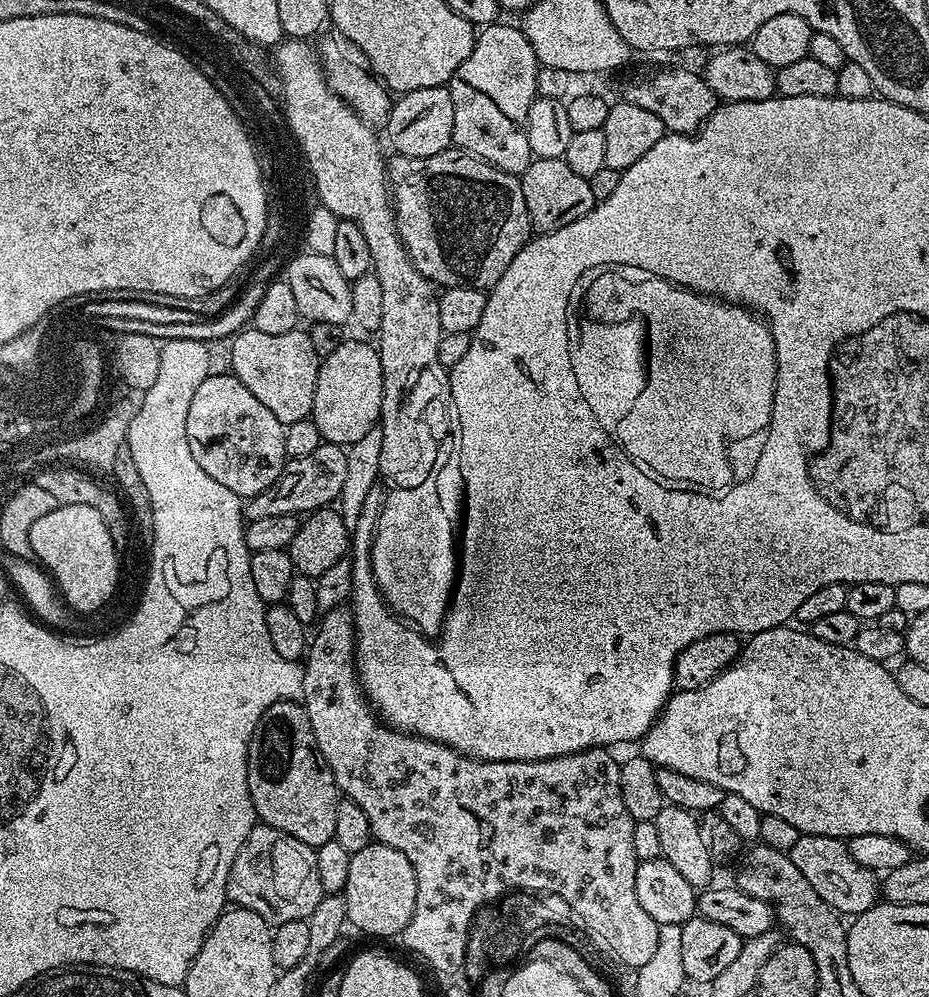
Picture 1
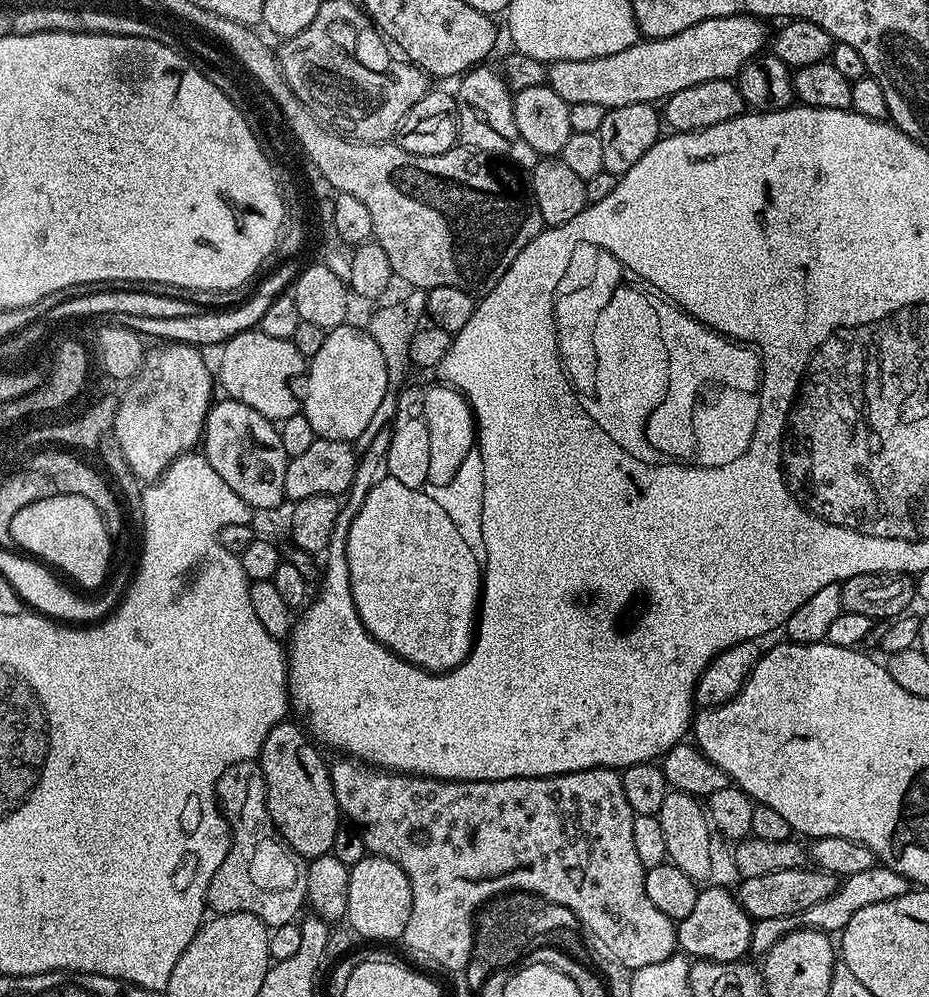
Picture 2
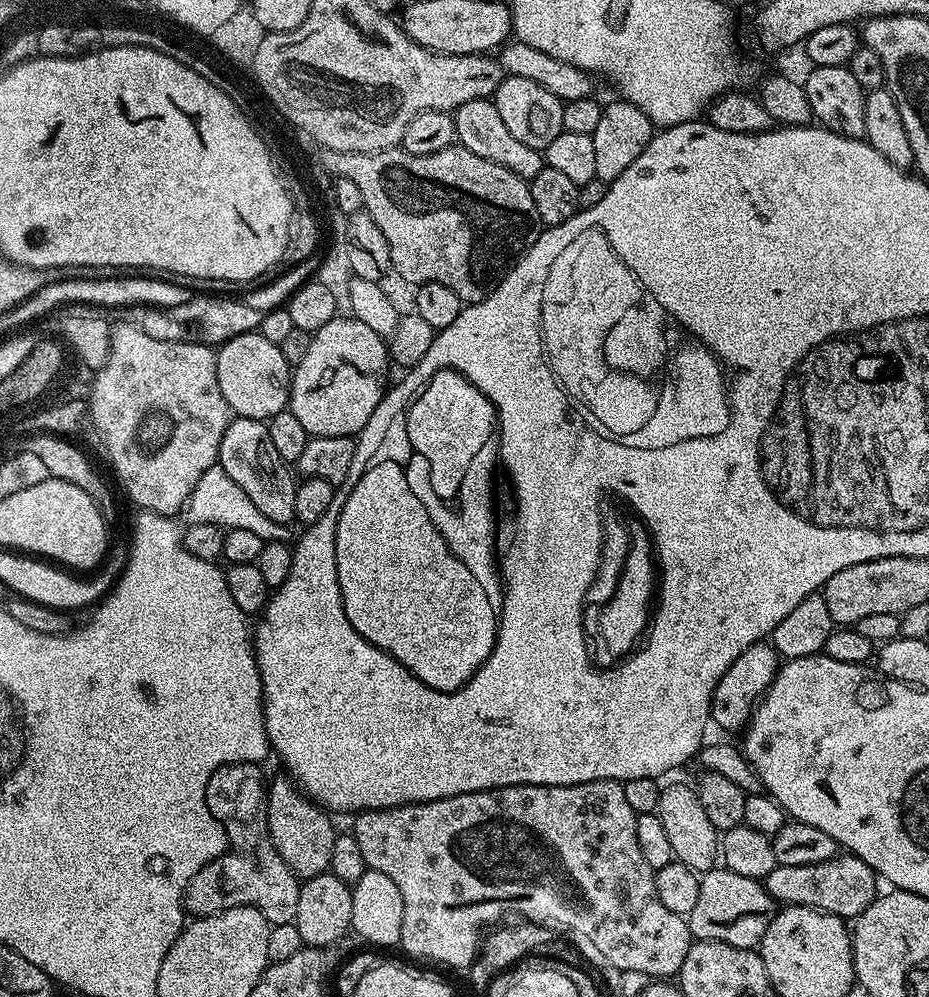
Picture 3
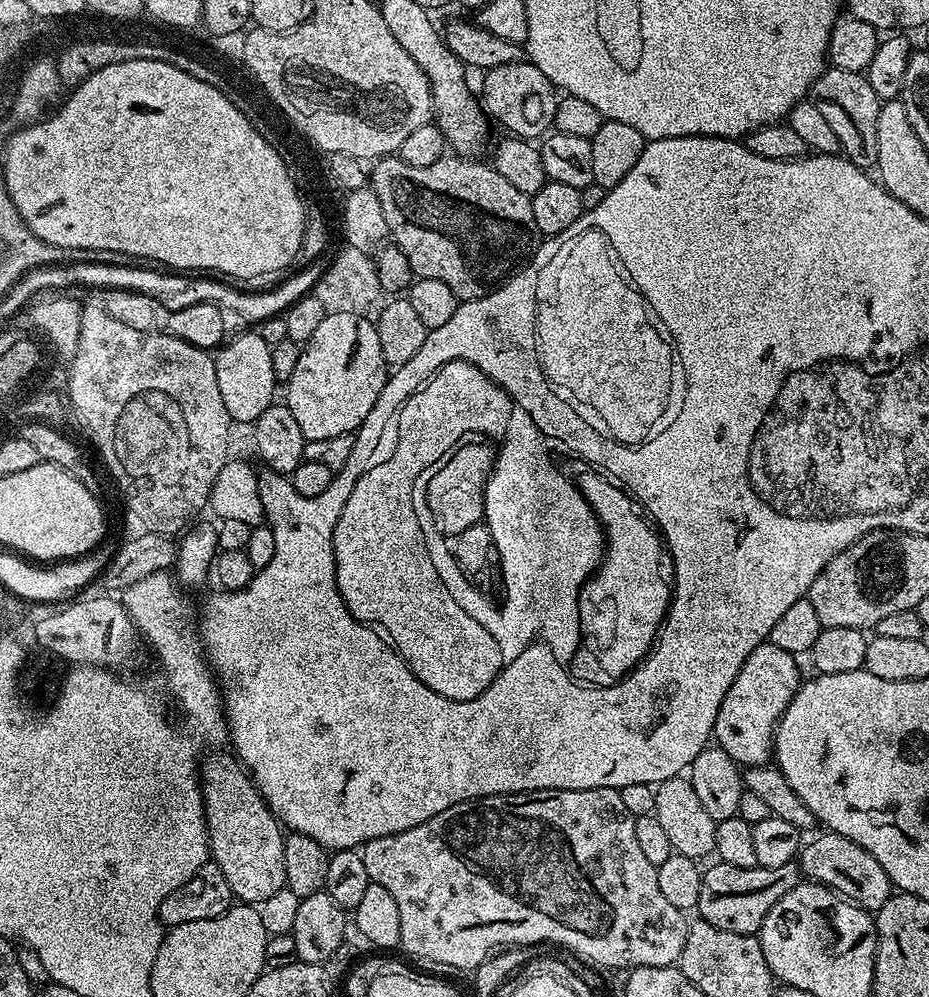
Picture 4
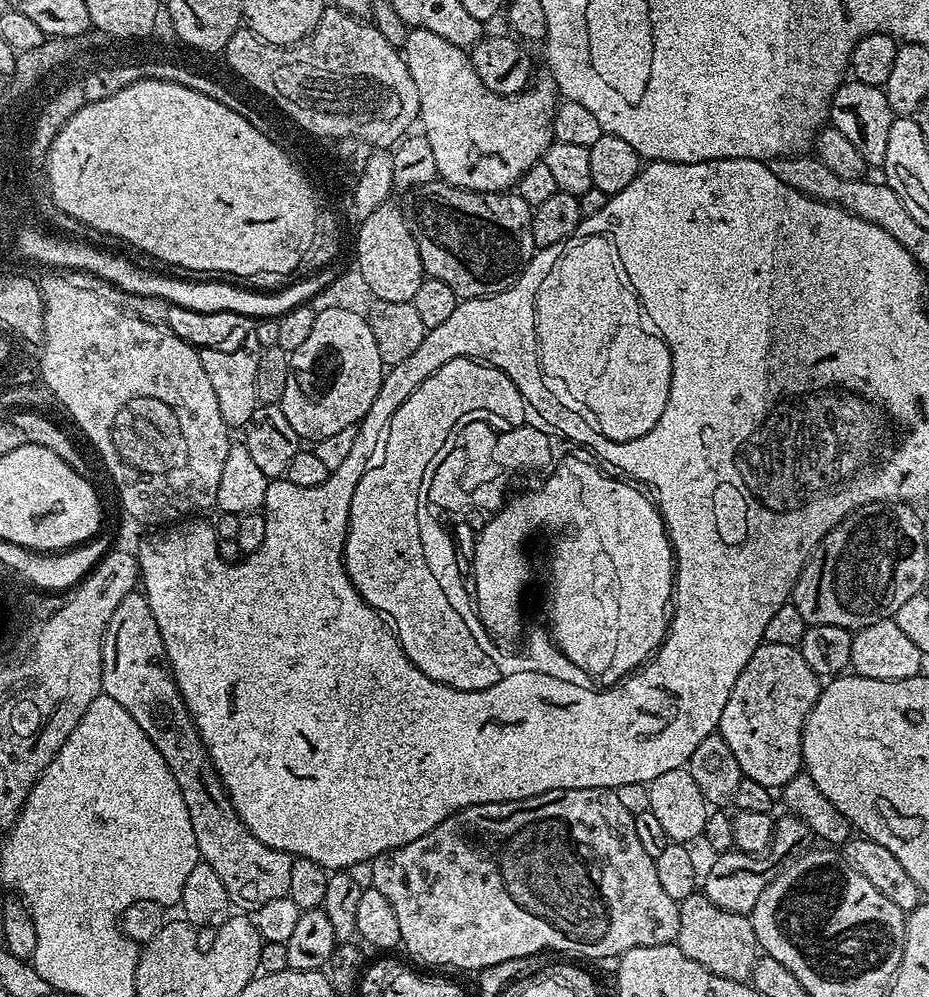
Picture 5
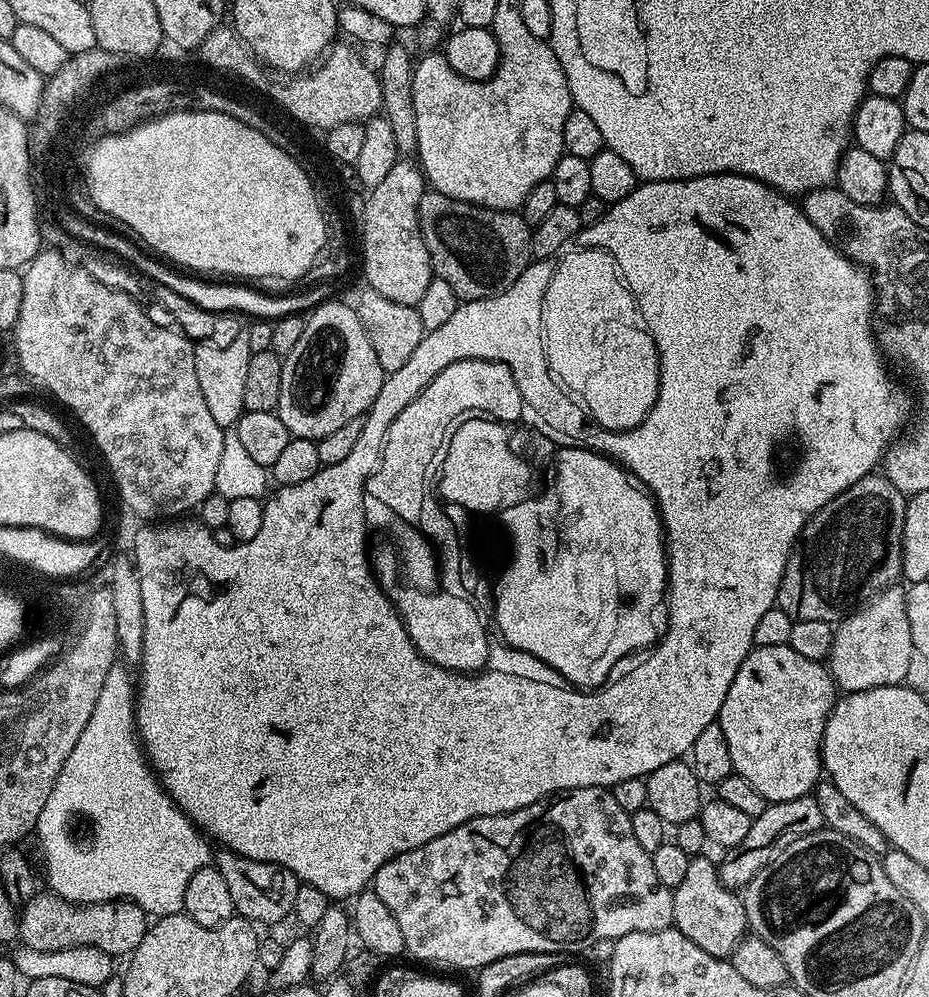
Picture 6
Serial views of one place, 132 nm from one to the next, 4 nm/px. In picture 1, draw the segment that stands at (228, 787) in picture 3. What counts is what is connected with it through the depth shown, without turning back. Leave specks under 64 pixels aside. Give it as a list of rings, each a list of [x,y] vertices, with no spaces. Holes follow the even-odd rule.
[[[263,822],[257,823],[256,827],[250,830],[246,842],[242,842],[234,858],[234,866],[230,866],[226,890],[228,900],[235,907],[254,910],[254,914],[258,914],[270,926],[282,922],[307,920],[310,914],[314,914],[314,906],[318,906],[318,902],[326,895],[322,880],[318,878],[316,849],[306,846],[306,842],[298,842],[298,838],[290,838],[290,834],[271,828]]]

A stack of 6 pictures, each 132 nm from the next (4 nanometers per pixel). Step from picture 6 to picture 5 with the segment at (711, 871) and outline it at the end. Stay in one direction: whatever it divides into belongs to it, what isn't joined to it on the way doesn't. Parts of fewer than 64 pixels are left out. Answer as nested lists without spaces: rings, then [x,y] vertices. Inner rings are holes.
[[[703,891],[693,892],[690,898],[679,901],[678,934],[674,943],[686,958],[694,958],[698,966],[706,966],[714,974],[731,980],[747,981],[752,975],[758,955],[754,926],[748,916],[722,910],[704,896]]]

